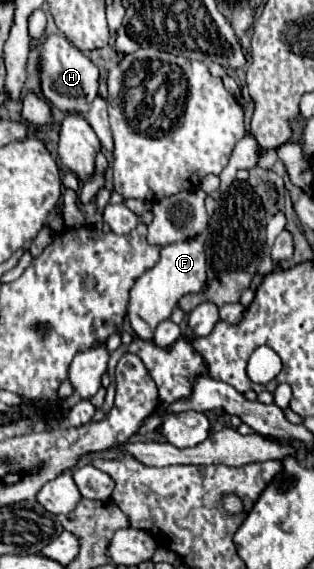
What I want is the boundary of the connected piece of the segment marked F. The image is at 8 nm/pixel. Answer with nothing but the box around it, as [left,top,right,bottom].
[129,240,207,340]

